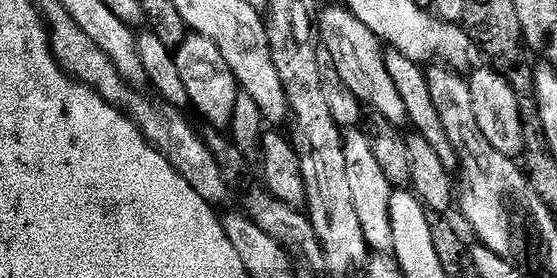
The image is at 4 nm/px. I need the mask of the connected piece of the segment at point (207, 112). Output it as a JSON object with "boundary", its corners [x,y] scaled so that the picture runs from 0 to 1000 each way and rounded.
{"boundary":[[[354,122],[336,126],[314,183],[312,223],[334,317],[339,378],[377,457],[402,471],[411,464],[420,388],[431,374],[431,320],[386,155]]]}

